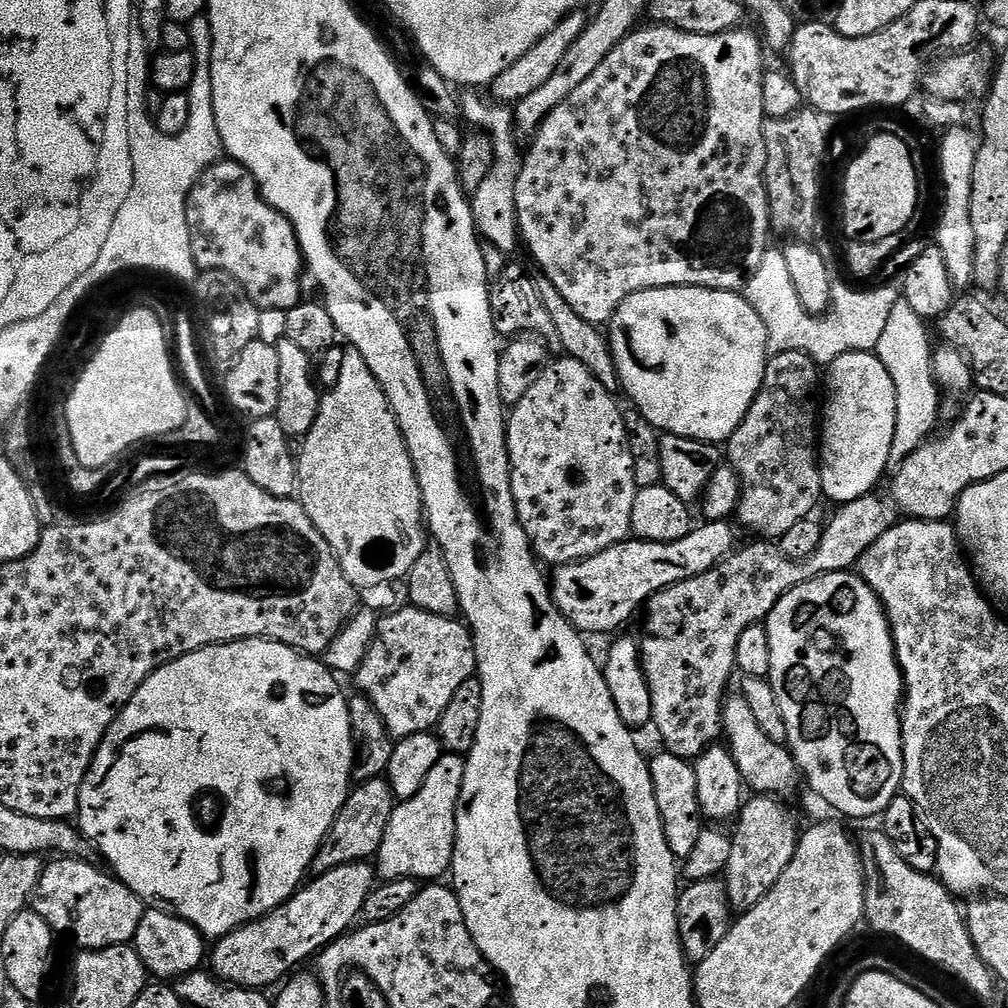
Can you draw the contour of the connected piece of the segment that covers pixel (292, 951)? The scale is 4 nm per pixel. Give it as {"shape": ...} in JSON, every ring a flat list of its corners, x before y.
{"shape":[[359,860,346,866,338,866,329,872,320,872,317,877,317,880,309,879,300,891,292,896,292,899,278,906,270,914,266,914,260,920,252,920,238,930,219,937,215,941,216,949,213,952,211,949,210,952,211,971,229,986,268,990,271,984,279,985,289,973,299,969,301,967,299,964,303,960,311,961,320,949,345,935,357,923,355,920,362,916,364,903,377,883,378,873,371,863]]}

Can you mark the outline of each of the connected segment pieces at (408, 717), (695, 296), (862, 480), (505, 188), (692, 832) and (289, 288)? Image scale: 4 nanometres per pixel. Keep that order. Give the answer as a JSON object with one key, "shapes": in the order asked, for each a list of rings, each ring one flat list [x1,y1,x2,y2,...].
{"shapes":[[[404,606,401,612,392,612,377,623,372,645,354,673,354,679,360,687,357,688,359,695,370,698,378,714,382,714,382,722,386,722,389,734,393,738,403,738,419,732,432,732,439,725,446,706,450,706,450,698,454,698,458,686,473,679,477,672,476,647,472,641,472,629,467,623,450,616,430,614,421,608]],[[651,288,642,290,638,294,630,294,630,298,621,302,616,313,612,315,606,335,608,344,612,348,617,374,620,376,620,387,623,394,632,399,631,407,641,412,646,422,654,425,661,434,694,438,717,446,727,442,734,434,734,430,738,430,742,418,746,418,754,398,760,393,764,371,770,359,766,326,762,326,762,318,758,318,754,306,750,306,748,299,739,292,720,292,717,288]],[[875,351,870,352,847,352,842,354,834,363,826,368,826,395,822,400,822,419,818,425,818,459,820,462,820,481,822,482,822,493,833,500,833,505,839,506,849,504,858,498,869,495,872,488,880,479,885,479,884,471,892,460,892,443,894,442,894,426,896,425,896,391,894,390,894,378,890,378,890,370,882,366,882,362,876,357]],[[515,131,495,133,494,143,496,157,490,174,482,181,482,186,470,197,472,217,476,223,476,230,480,238,489,245,496,245,505,254,512,254,517,247,521,247,518,214,514,206,514,186,518,182,520,165,522,163,522,148,516,145,518,136]],[[660,750,656,757,651,757,648,769,652,775,654,798,658,802,658,814,662,818,666,842,677,858,687,858,693,853,700,833,706,828,706,821,700,815,696,769,689,761,667,750]],[[221,159,220,163,213,164,200,175,200,181,192,188,186,202,186,222,190,230,192,261,197,269,208,274,220,273,232,277,259,309,287,310,300,303,300,275,305,275,306,265,294,226,281,212,264,201,255,178,238,161]]]}

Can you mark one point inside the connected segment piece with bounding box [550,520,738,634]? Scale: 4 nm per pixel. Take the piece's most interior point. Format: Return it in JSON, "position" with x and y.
{"position":[598,594]}

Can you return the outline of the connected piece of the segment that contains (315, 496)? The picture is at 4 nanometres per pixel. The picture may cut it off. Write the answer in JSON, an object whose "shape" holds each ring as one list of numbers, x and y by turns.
{"shape":[[354,347,347,351,340,360,336,385,332,392,321,395,318,418,303,437,305,445,298,462,298,499,310,522,318,526,318,534,326,538,346,578,355,588,364,590,407,577,426,547,426,517,414,462,390,402,378,378,374,378,370,366,366,366,366,358]]}

